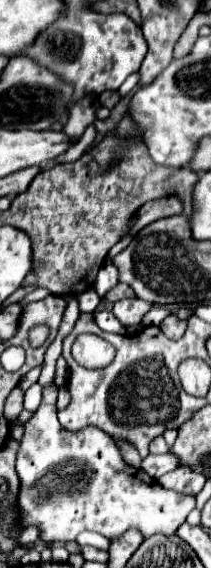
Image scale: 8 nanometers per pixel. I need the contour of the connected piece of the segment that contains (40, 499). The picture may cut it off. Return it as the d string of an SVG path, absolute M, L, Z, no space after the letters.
M46 387L42 405L34 413L34 417L26 423L26 431L20 441L20 451L16 459L16 471L22 481L18 505L24 525L38 525L42 531L40 539L46 543L74 541L76 535L82 531L94 531L108 539L114 539L132 527L138 529L144 537L152 537L158 533L174 535L176 529L186 521L188 513L194 509L194 497L164 489L146 471L124 463L112 437L102 429L98 427L84 427L80 431L62 429L56 417L56 397L52 395L56 395L56 389Z

